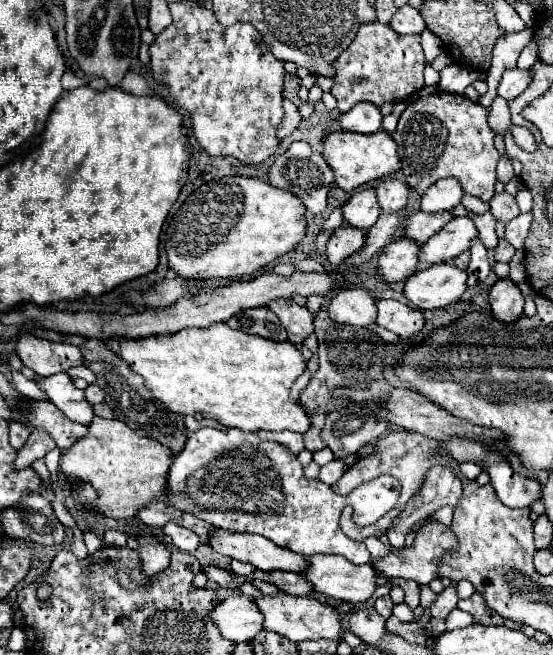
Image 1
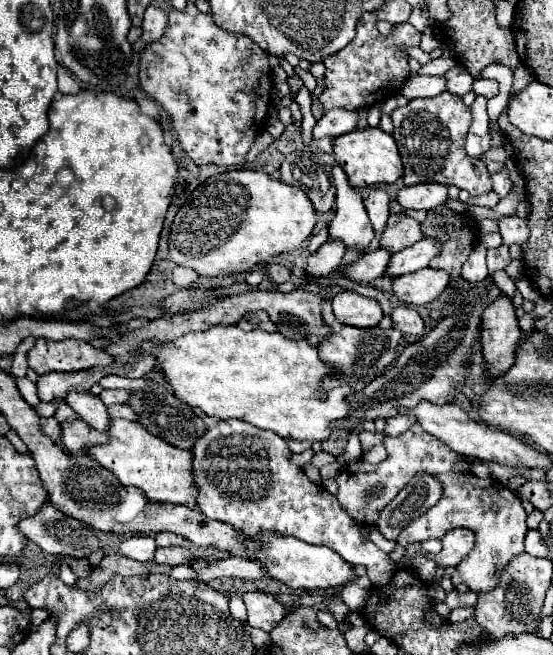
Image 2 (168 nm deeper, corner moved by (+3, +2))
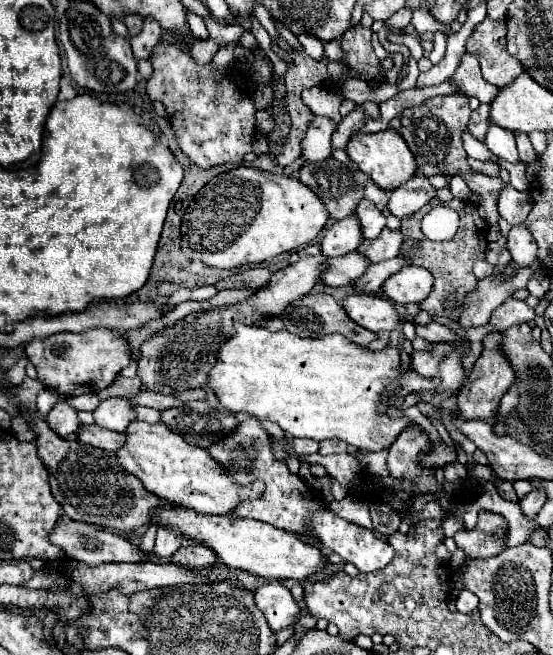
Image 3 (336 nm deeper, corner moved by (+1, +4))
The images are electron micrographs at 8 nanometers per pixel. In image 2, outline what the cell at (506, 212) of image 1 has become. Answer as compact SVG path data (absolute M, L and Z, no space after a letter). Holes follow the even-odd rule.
M508 215L508 217L498 219L498 225L500 225L500 235L502 235L506 245L512 245L512 243L524 245L526 243L528 225L526 225L524 219L520 219L516 215Z

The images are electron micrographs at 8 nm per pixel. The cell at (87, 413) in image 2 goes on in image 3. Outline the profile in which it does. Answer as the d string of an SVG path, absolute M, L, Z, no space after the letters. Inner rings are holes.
M106 399L94 411L94 419L100 427L124 433L130 421L136 419L134 407L126 399Z

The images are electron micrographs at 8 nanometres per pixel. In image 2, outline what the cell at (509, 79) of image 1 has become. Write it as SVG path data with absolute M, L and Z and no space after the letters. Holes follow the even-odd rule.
M476 79L474 81L474 93L490 99L490 97L498 95L498 83L494 79Z

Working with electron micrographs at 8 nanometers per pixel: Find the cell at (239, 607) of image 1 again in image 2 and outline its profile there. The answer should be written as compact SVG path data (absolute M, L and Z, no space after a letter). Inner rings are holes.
M244 593L242 601L248 609L246 623L250 627L272 631L284 619L284 607L278 601L274 601L274 597L268 593Z

